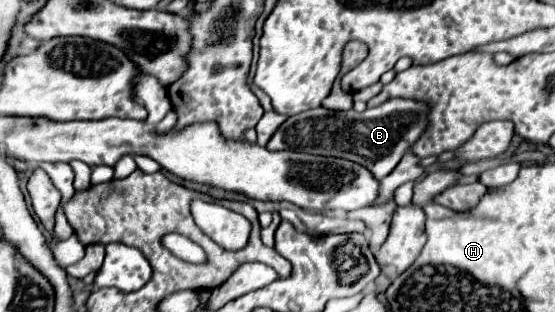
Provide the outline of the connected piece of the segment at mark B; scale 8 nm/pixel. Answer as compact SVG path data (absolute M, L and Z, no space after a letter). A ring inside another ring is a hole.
M390 98L376 108L366 108L364 112L346 110L336 112L328 108L314 108L308 112L300 112L296 116L288 116L280 130L268 142L268 150L304 150L308 154L320 156L338 156L366 166L374 178L382 180L388 176L406 150L420 138L420 134L428 128L428 112L430 106L422 100L408 98Z

